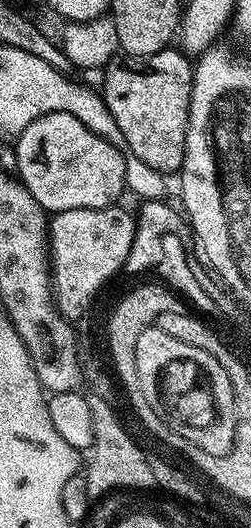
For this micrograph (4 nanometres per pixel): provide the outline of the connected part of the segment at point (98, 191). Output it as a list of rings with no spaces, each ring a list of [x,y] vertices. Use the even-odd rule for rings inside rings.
[[[52,111],[27,125],[16,136],[17,171],[25,188],[47,213],[67,209],[111,207],[126,190],[125,160],[122,148],[87,129],[71,113]]]

